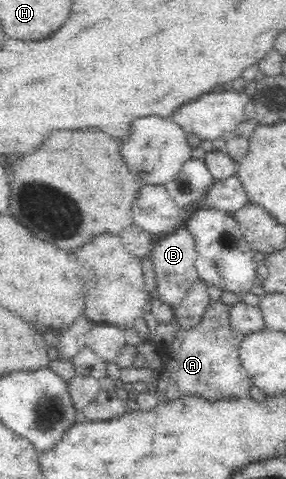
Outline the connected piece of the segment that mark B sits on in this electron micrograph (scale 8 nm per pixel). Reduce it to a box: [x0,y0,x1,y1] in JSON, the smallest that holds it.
[148,224,202,312]

